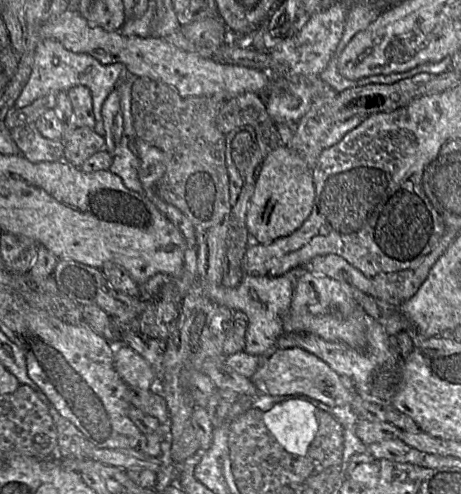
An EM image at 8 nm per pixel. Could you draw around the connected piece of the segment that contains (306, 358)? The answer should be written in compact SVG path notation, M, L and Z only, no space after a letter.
M297 347L275 348L259 367L266 393L272 396L298 396L323 402L331 407L350 406L360 419L386 421L386 407L361 398L351 382L337 374L326 362L311 352Z

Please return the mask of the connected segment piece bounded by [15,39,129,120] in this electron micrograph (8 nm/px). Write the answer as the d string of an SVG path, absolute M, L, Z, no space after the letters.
M43 39L36 44L33 50L31 74L16 100L15 106L22 108L38 98L56 95L59 92L67 92L77 86L84 86L92 94L97 120L102 120L100 111L103 102L128 76L129 73L126 67L121 63L104 64L90 54L73 53L65 49L56 40Z

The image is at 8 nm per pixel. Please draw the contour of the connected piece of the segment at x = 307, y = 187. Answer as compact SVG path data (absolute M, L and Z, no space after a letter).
M287 145L268 152L260 167L255 189L249 201L246 226L250 238L271 243L296 231L309 217L315 202L312 168Z

